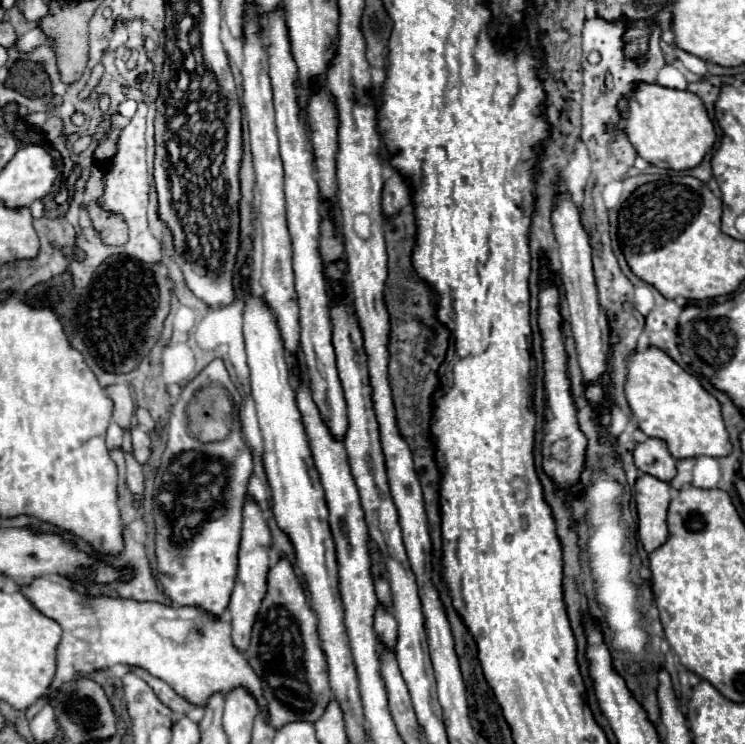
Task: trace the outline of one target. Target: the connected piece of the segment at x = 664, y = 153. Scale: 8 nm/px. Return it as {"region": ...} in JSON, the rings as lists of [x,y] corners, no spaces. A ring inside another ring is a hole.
{"region":[[[638,84],[630,96],[624,132],[638,156],[658,168],[676,172],[696,168],[716,142],[716,130],[704,102],[688,90],[672,90],[660,84]]]}

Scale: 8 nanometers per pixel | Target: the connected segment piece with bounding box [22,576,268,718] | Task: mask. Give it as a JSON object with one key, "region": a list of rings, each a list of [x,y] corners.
{"region":[[[54,576],[36,578],[30,586],[24,586],[22,592],[42,614],[62,626],[58,668],[46,696],[48,700],[58,694],[64,682],[70,682],[78,676],[88,676],[96,670],[112,668],[114,664],[122,662],[148,670],[192,704],[206,704],[206,700],[216,692],[230,692],[232,688],[244,686],[256,696],[264,716],[268,718],[260,678],[246,656],[234,646],[230,636],[232,624],[224,618],[212,618],[206,610],[196,606],[176,608],[158,602],[90,596],[84,592],[84,588],[72,584],[70,580]]]}

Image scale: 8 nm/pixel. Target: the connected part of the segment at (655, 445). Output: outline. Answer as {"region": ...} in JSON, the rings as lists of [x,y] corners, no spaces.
{"region":[[[648,438],[646,442],[634,448],[634,462],[642,472],[662,482],[670,482],[678,472],[676,460],[670,456],[666,442],[656,438]]]}

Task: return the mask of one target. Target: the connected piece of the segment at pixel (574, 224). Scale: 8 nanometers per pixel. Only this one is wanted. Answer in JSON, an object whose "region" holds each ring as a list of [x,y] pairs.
{"region":[[[560,194],[556,198],[552,222],[554,222],[556,244],[558,244],[558,262],[560,262],[560,278],[564,284],[564,300],[568,306],[568,316],[570,316],[568,320],[576,340],[576,352],[578,352],[582,376],[584,376],[584,382],[598,380],[600,374],[606,370],[606,344],[602,336],[604,310],[598,302],[598,288],[596,288],[596,276],[592,270],[588,234],[578,220],[578,210],[572,204],[570,194]]]}

